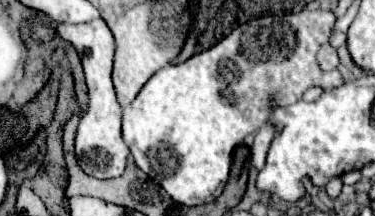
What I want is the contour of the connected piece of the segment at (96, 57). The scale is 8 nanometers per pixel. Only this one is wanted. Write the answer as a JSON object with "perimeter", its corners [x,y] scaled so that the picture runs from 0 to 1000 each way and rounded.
{"perimeter":[[[275,83],[227,102],[227,111],[157,111],[152,157],[205,222],[221,287],[227,361],[232,361],[232,407],[237,407],[237,500],[216,537],[205,639],[200,639],[200,713],[205,713],[211,769],[221,778],[227,806],[248,824],[312,824],[328,806],[349,704],[323,620],[328,509],[307,454],[307,407],[296,370],[301,250],[307,250],[301,157]]]}

